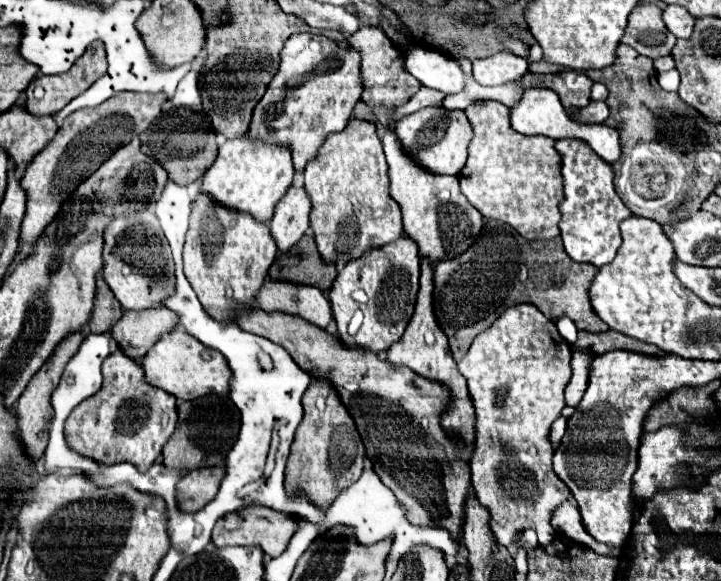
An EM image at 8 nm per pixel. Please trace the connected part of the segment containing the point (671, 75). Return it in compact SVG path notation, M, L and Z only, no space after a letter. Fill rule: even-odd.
M677 69L659 73L657 79L659 79L659 85L661 85L665 91L677 91L677 87L679 87L679 73L677 73Z

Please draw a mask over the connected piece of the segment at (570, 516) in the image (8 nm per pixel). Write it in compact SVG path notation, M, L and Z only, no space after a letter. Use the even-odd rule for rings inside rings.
M563 501L563 505L559 505L553 513L551 513L551 525L555 531L565 533L567 537L571 537L577 543L587 545L589 549L593 549L597 555L607 555L607 557L619 557L619 549L607 543L599 543L595 541L585 529L583 523L579 519L579 509L573 505L573 501Z

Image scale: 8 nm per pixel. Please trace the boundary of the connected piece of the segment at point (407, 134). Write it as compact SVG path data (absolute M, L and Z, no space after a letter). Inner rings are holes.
M425 107L417 113L411 113L399 119L393 127L403 151L425 171L433 175L459 175L467 161L467 147L473 137L471 123L467 121L463 111L447 113L443 107Z

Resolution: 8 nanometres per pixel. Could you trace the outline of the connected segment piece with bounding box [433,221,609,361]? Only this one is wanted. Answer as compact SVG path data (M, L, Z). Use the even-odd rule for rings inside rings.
M485 221L483 233L475 241L475 245L467 249L467 253L455 257L455 261L441 261L433 269L435 269L433 311L439 321L441 331L447 333L449 347L451 347L455 361L461 361L461 357L467 353L469 345L481 331L485 331L507 307L517 305L517 303L535 305L551 321L559 317L569 317L573 319L577 329L583 329L583 331L607 331L609 329L597 317L589 301L589 287L599 269L595 269L595 265L579 265L577 261L571 261L571 257L567 257L563 249L561 237L555 237L549 241L527 241L519 237L515 229L511 229L509 225L503 225L501 221Z

